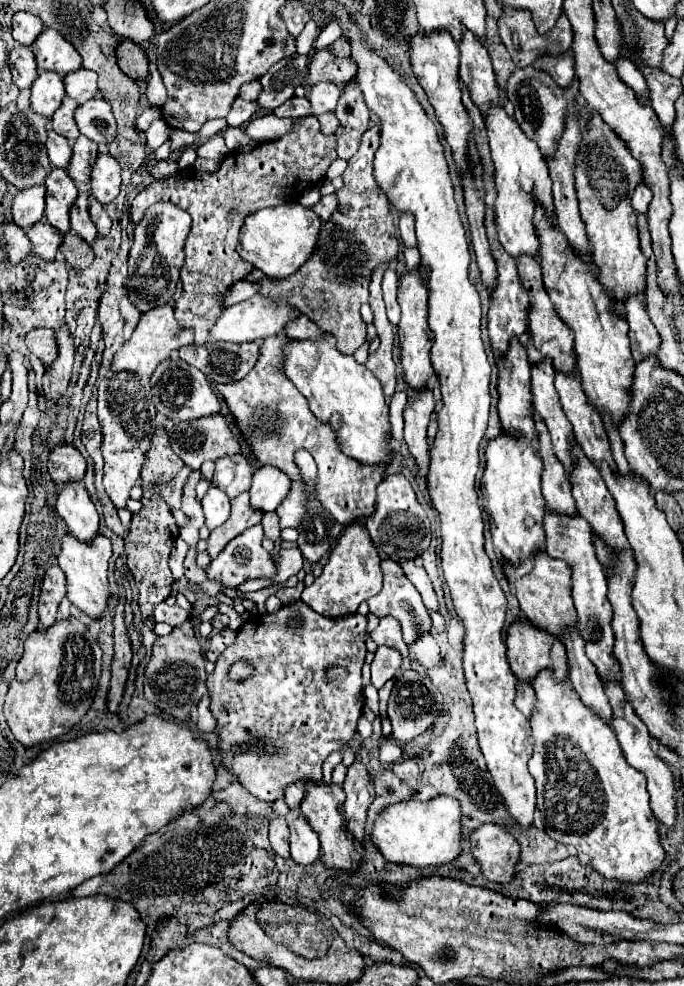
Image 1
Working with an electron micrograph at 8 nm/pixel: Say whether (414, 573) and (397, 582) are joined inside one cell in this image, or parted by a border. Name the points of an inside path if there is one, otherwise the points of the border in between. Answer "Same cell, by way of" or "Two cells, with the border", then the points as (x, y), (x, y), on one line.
Two cells, with the border (396, 560), (405, 572), (407, 579), (411, 581), (415, 589), (421, 594), (423, 603), (428, 610)

